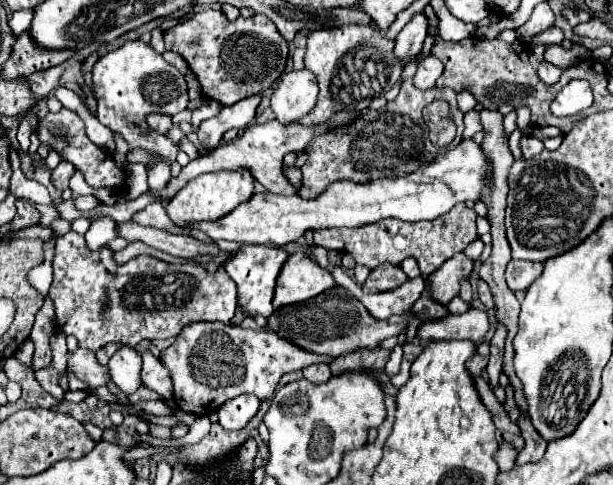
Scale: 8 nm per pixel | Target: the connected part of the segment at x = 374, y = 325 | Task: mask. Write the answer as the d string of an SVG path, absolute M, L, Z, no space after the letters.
M334 287L330 291L324 291L324 293L308 299L306 303L288 305L288 307L274 311L268 317L266 329L276 331L280 337L292 341L294 345L298 345L306 351L338 357L338 355L346 355L346 353L352 353L358 349L376 349L384 339L404 333L408 327L408 319L412 315L416 315L420 319L420 323L424 323L424 319L442 319L444 315L448 315L448 309L444 305L432 301L428 291L424 289L420 299L414 303L414 307L408 309L408 313L392 315L384 321L378 321L378 319L372 319L372 315L368 315L366 307L350 291L346 291L344 287Z

